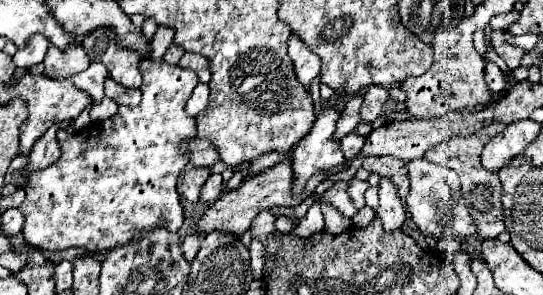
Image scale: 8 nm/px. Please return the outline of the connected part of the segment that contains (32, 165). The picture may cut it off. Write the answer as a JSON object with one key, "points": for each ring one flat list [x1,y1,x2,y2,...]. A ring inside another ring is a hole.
{"points":[[51,126,39,140,37,144,33,146,33,152,29,152,29,162,27,166,23,168,23,174,21,178,17,180,17,188,25,188,25,184,29,182,29,176,35,172,35,170,41,170,41,168,47,168,51,164,55,164,59,160,59,144,57,144,57,134,59,126]]}

